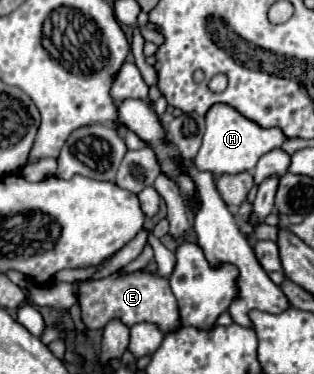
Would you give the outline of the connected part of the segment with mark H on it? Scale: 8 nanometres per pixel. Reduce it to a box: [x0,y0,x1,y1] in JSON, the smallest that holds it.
[194,103,284,177]

